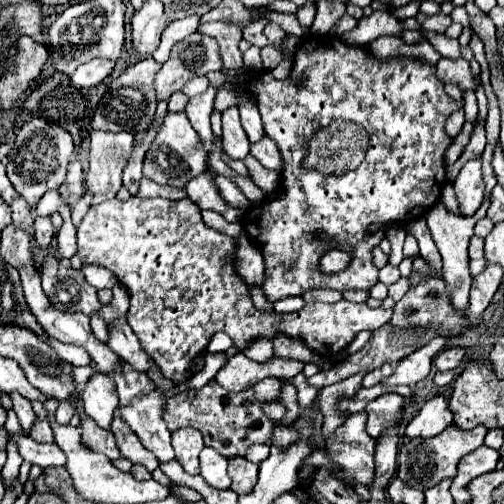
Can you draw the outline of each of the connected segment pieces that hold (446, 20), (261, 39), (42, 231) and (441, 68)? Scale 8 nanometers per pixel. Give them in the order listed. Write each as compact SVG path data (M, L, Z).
M418 12L415 18L421 22L421 26L423 26L425 32L429 32L429 30L445 32L445 30L449 28L449 24L453 22L451 16L445 16L443 12L439 12L439 14L435 14L435 16L427 16L423 14L423 12Z
M259 18L259 20L251 22L251 26L245 26L245 28L243 28L243 38L245 38L249 44L259 46L259 48L271 44L271 42L265 38L265 34L263 34L263 28L265 28L265 26L267 26L267 18Z
M35 218L35 242L39 244L39 248L47 250L51 246L51 242L55 236L55 230L51 226L49 218Z
M441 58L437 62L437 78L441 82L453 82L453 84L457 84L463 92L477 88L475 76L469 70L469 62L463 60L463 58L457 58L457 60Z

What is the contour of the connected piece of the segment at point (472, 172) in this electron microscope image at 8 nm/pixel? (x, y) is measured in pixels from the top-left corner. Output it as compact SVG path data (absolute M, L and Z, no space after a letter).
M481 158L477 160L469 160L459 176L453 182L455 188L455 196L459 200L459 212L463 216L473 216L475 210L481 206L483 202L483 194L485 194L485 182L483 182L483 174L481 174Z

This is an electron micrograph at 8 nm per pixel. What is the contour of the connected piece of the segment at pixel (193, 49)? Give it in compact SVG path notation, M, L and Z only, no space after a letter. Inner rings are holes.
M199 32L187 36L173 46L171 58L155 76L157 100L167 100L173 92L183 88L183 82L193 76L205 76L211 70L223 70L217 40Z

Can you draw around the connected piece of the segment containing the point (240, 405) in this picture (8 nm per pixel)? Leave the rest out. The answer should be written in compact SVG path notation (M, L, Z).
M215 380L205 384L199 390L185 390L177 396L169 398L163 420L169 428L169 432L175 432L183 426L197 428L203 434L205 446L219 450L225 458L229 456L243 456L245 450L253 444L267 444L271 438L271 432L275 428L275 422L271 422L263 410L263 402L259 402L253 394L253 388L245 392L229 392L223 386L219 386Z

